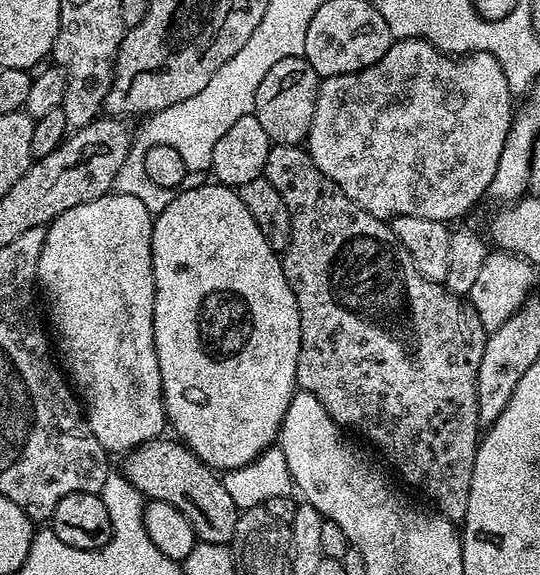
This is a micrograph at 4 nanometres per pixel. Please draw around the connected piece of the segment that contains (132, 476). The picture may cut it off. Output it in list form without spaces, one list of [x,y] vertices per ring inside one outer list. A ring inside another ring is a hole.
[[[159,438],[131,448],[125,453],[126,461],[120,468],[121,475],[147,501],[159,500],[176,506],[188,522],[192,522],[194,535],[203,544],[229,545],[234,538],[240,507],[235,493],[226,488],[225,479],[215,469],[209,468],[195,452],[177,439]]]

